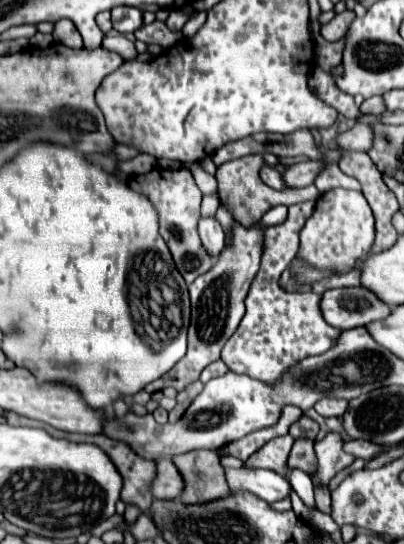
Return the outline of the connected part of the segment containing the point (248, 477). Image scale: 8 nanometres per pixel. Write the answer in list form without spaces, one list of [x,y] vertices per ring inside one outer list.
[[[224,467],[224,473],[226,473],[226,483],[232,491],[248,491],[268,503],[274,503],[274,501],[290,495],[290,489],[292,489],[286,477],[282,477],[270,469]]]

